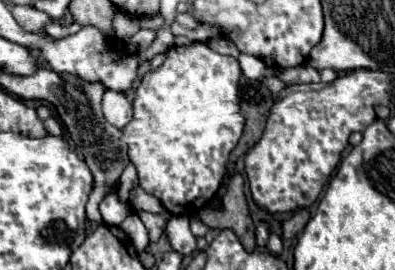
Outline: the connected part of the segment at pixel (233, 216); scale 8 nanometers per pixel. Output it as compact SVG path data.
M240 174L232 176L226 196L222 198L222 210L218 210L218 212L204 210L202 218L212 228L220 228L220 230L230 228L248 252L252 252L256 248L254 226L252 226L252 218L248 214L248 204L246 204L246 196L244 196L244 180Z

